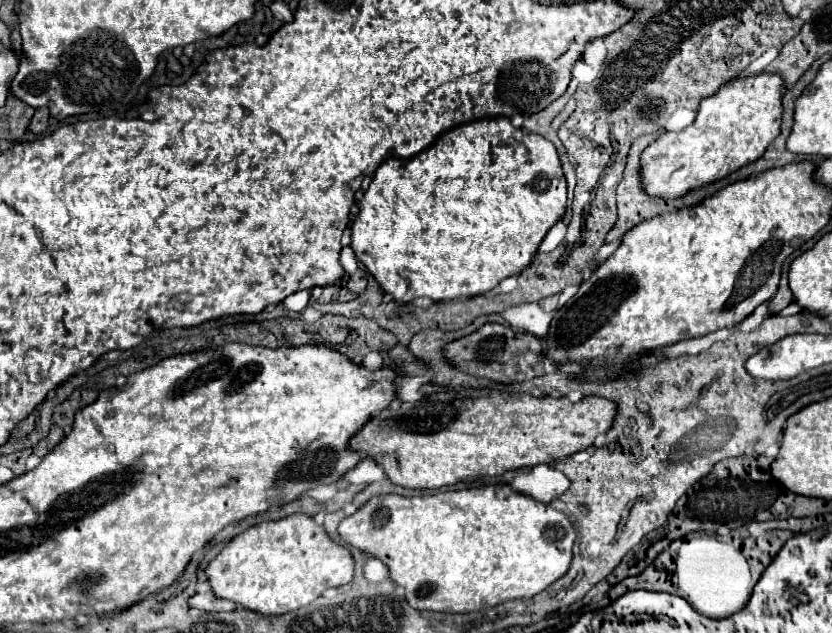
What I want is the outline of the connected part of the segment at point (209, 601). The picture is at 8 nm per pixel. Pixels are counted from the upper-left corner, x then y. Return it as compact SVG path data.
M213 591L193 595L193 597L189 599L189 605L191 605L191 607L197 607L197 609L201 609L201 611L207 611L207 613L211 613L211 611L233 611L233 609L237 609L237 605L235 605L233 601L219 599L219 597L215 597Z

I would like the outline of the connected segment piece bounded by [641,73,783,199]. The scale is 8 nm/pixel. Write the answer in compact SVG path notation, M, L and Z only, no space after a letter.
M755 73L755 75L739 75L729 85L721 87L715 95L705 97L701 101L697 119L679 133L665 133L661 135L653 145L649 145L641 153L641 177L643 187L649 195L657 197L681 197L691 189L697 189L705 183L717 181L733 171L737 171L741 165L757 161L767 149L767 145L779 135L781 117L783 117L783 81L777 77L777 73Z

